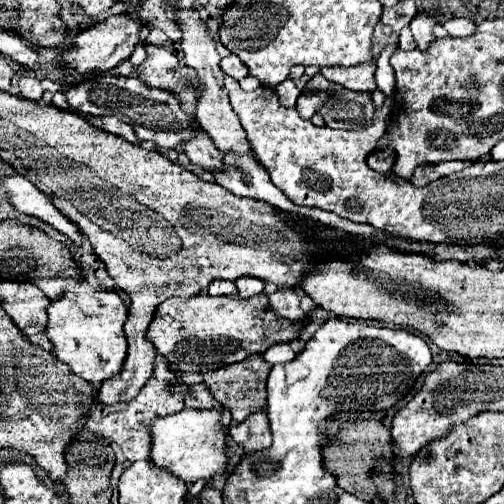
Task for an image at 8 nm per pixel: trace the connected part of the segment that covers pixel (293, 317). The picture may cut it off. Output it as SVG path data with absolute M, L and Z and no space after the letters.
M278 289L276 293L272 293L270 307L278 317L294 323L300 323L306 319L306 313L300 309L300 297L294 289Z

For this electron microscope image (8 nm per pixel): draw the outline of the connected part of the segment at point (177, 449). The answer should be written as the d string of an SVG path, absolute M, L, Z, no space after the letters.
M184 409L168 417L156 417L148 421L146 427L152 437L150 461L154 463L154 467L170 471L186 485L194 485L200 479L210 483L214 477L224 475L228 471L228 455L226 455L228 427L222 425L220 411Z

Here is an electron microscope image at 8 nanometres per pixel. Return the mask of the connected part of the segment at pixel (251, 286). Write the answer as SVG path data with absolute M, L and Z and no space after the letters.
M240 277L240 281L236 281L236 287L242 299L250 299L264 291L264 281L256 281L256 277Z

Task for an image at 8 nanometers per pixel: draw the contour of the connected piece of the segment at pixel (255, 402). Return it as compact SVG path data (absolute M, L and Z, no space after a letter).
M252 355L246 361L240 363L232 363L228 367L216 369L216 371L208 371L204 375L204 381L208 385L208 389L212 391L212 395L232 413L234 421L244 421L248 415L264 411L266 409L266 379L270 373L272 365L266 363L262 359L262 355Z

